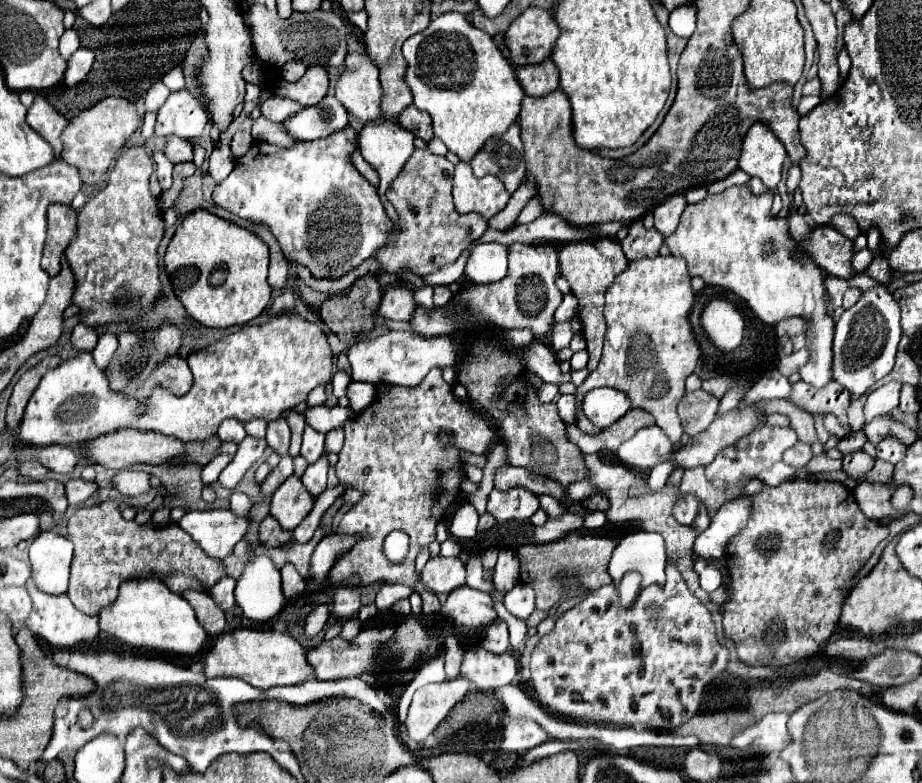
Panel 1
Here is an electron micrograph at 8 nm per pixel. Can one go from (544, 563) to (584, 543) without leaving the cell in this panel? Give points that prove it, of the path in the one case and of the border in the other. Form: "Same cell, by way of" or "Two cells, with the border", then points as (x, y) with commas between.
Same cell, by way of (564, 545)

